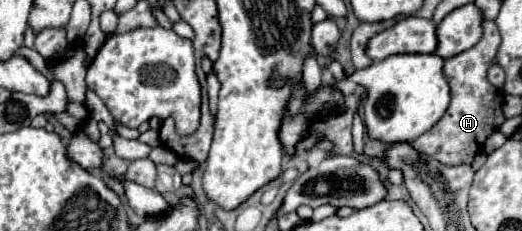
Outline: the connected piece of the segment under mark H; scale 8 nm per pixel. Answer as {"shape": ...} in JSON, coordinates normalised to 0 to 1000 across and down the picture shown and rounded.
{"shape":[[[927,91],[927,152],[923,152],[923,169],[904,212],[897,212],[897,221],[889,221],[889,229],[881,229],[881,238],[851,264],[847,307],[851,307],[851,333],[854,333],[854,351],[862,368],[862,463],[851,489],[851,506],[824,567],[816,567],[812,584],[805,584],[789,619],[789,636],[797,654],[835,662],[835,688],[843,688],[847,706],[858,697],[858,714],[904,706],[908,671],[920,654],[920,636],[927,628],[927,610],[966,532],[966,498],[962,498],[962,429],[966,429],[966,411],[954,385],[946,385],[939,368],[939,351],[931,342],[931,316],[935,316],[939,281],[946,273],[946,247],[954,229],[954,203],[958,203],[958,143],[954,143],[950,100],[946,91]]]}

